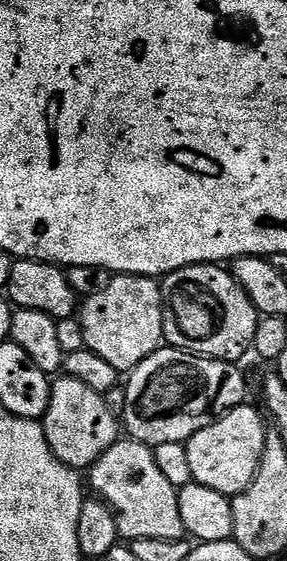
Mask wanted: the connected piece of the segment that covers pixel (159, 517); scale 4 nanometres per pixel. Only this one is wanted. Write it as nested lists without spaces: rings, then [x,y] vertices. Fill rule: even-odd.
[[[129,438],[119,439],[103,456],[88,470],[88,484],[94,487],[93,495],[105,500],[106,505],[114,511],[119,537],[129,542],[140,538],[164,538],[165,540],[183,539],[186,527],[180,518],[180,502],[178,489],[164,478],[160,466],[156,466],[154,450],[148,444]]]

